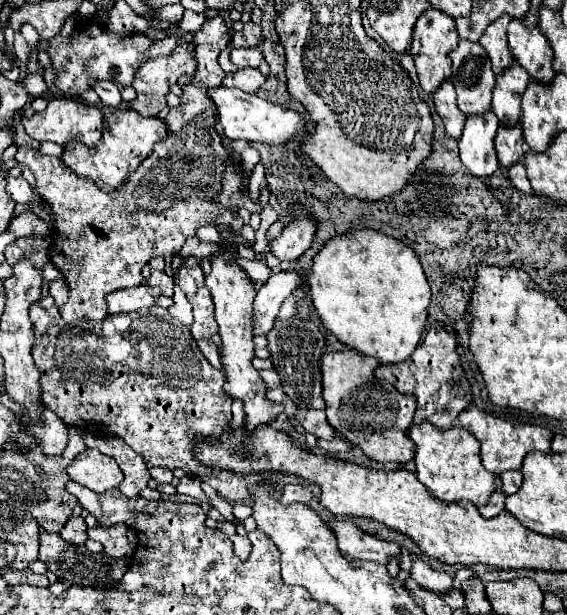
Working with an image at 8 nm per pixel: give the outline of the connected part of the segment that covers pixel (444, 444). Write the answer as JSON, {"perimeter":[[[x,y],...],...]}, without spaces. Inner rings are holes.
{"perimeter":[[[421,422],[409,428],[409,438],[415,444],[417,478],[435,498],[447,504],[469,500],[475,506],[483,506],[499,488],[499,476],[483,468],[479,458],[479,442],[465,428],[453,426],[449,430],[437,430],[437,426],[429,426],[429,422]]]}

